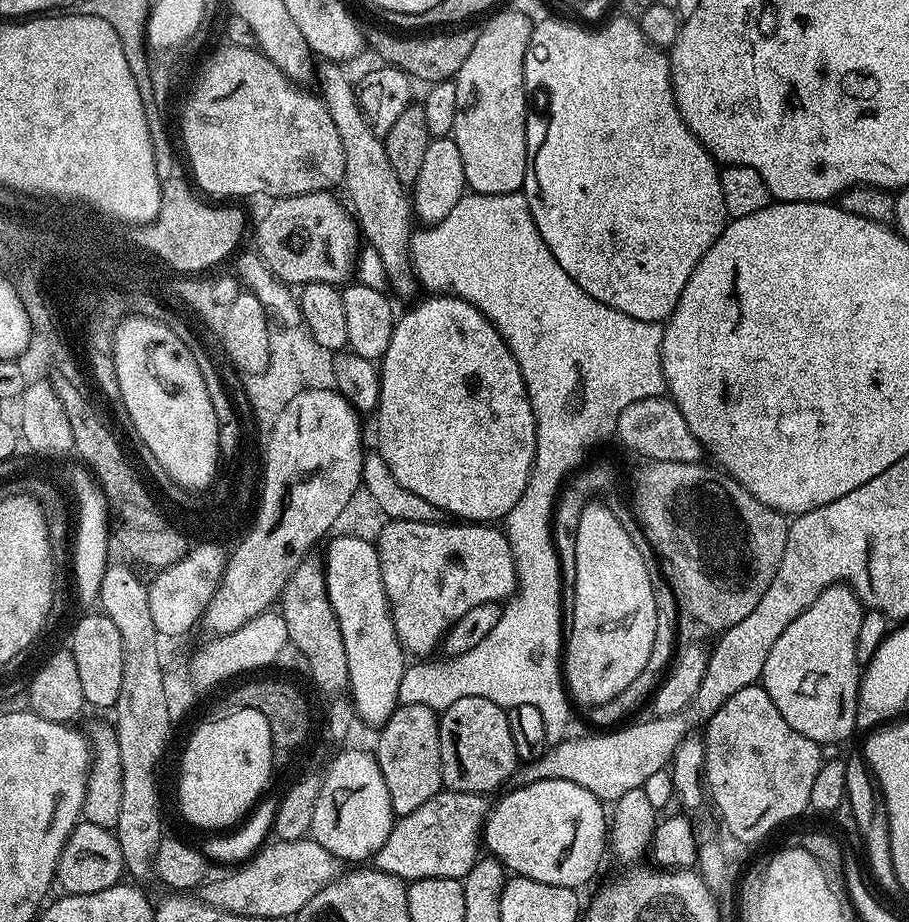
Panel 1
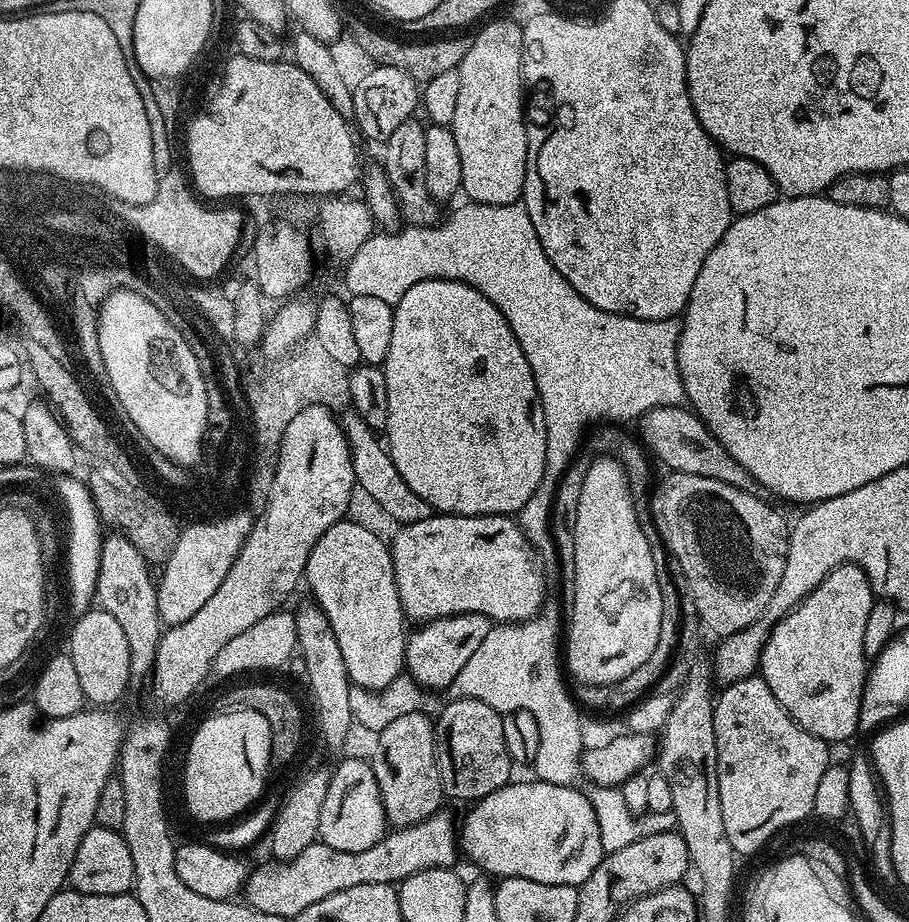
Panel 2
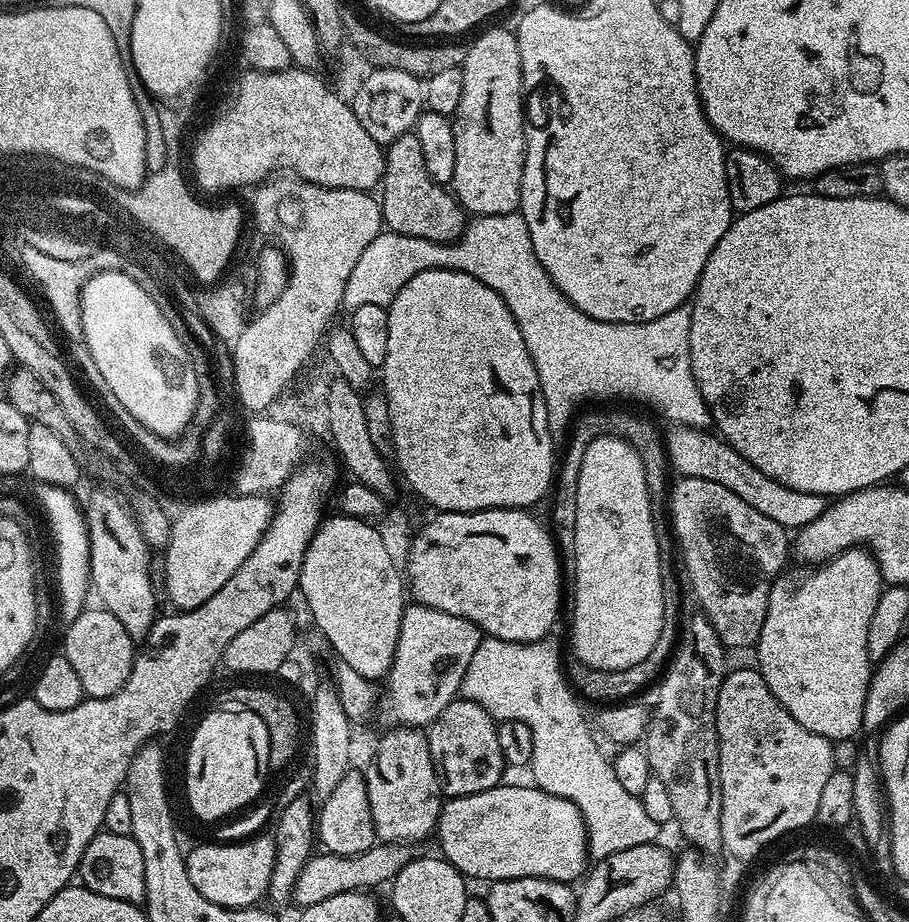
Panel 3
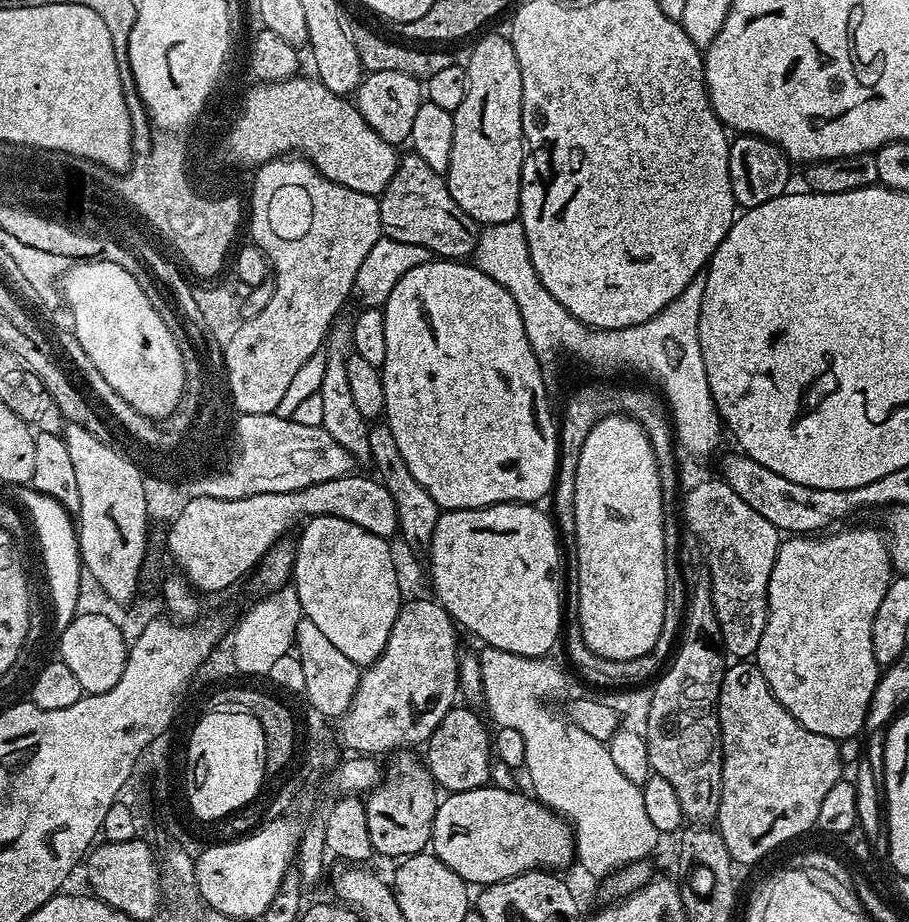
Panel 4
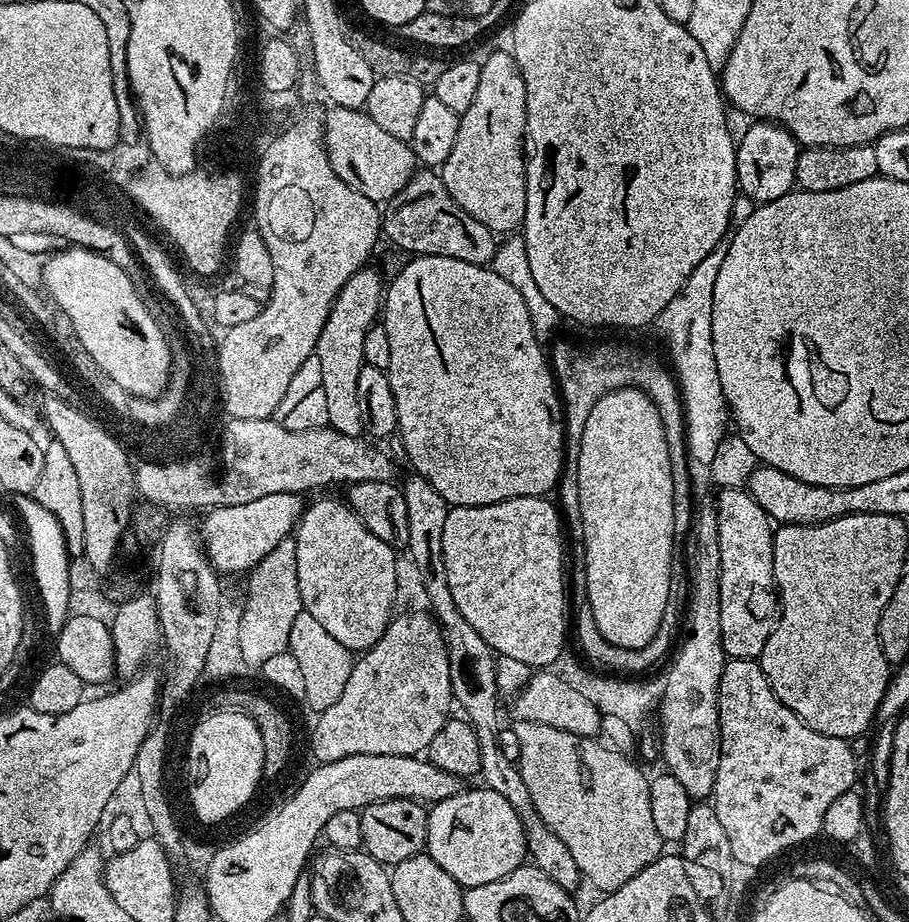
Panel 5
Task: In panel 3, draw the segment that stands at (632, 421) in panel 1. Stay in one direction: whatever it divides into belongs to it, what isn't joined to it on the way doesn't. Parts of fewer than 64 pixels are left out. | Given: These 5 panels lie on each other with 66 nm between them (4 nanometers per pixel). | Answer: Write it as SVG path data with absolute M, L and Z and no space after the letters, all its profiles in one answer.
M681 424L669 427L669 429L669 432L666 432L663 437L663 441L673 473L680 472L676 474L681 477L706 478L706 482L718 482L718 486L726 486L726 490L738 494L738 498L742 498L742 502L746 502L746 506L754 506L754 510L758 510L758 514L766 514L766 518L778 522L778 526L782 526L785 530L805 528L810 522L814 522L814 518L818 518L818 514L824 512L825 497L818 494L806 494L802 490L790 490L790 486L782 486L778 482L774 482L774 478L770 478L770 474L762 474L762 470L758 470L758 466L746 462L746 458L742 458L742 454L738 454L738 450L730 447L719 435L707 436L709 434L707 431L699 428L687 428Z

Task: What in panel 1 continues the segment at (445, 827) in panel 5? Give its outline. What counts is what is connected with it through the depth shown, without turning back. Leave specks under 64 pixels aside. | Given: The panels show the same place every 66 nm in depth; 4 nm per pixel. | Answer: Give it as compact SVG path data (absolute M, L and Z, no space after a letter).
M539 780L538 782L530 782L529 784L521 784L519 786L513 787L513 789L514 789L513 792L506 793L505 796L502 797L501 800L497 802L497 804L495 801L495 803L491 805L490 811L488 813L488 818L487 820L484 821L484 827L482 829L483 847L487 849L487 851L489 848L489 850L492 851L489 853L491 853L491 855L495 857L495 859L499 860L500 863L504 865L505 869L507 869L509 873L512 873L518 876L525 876L526 878L534 878L534 882L546 882L550 886L566 886L567 888L574 888L577 890L583 889L582 887L583 884L586 883L587 880L590 879L591 876L594 875L595 872L599 870L600 859L603 858L604 852L606 856L606 849L609 847L609 844L610 844L610 820L609 820L609 817L606 815L605 805L602 803L601 800L597 798L597 796L595 796L594 794L590 794L590 790L586 790L582 786L578 786L578 782L566 782L565 780Z

